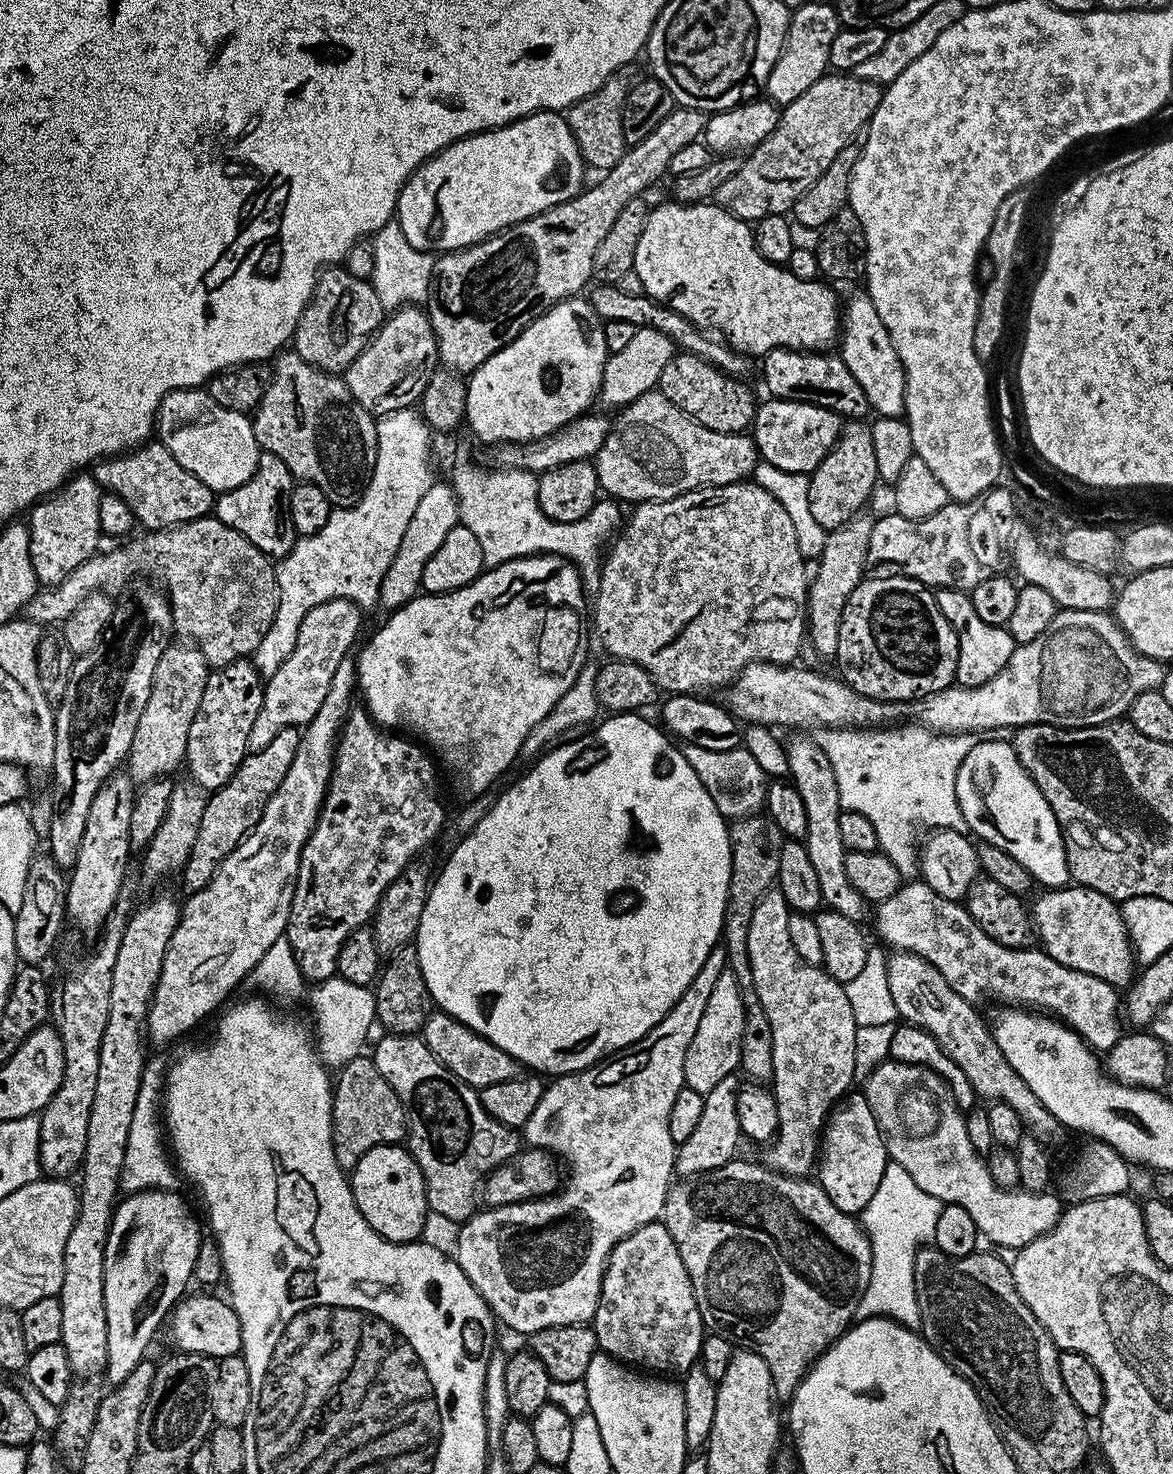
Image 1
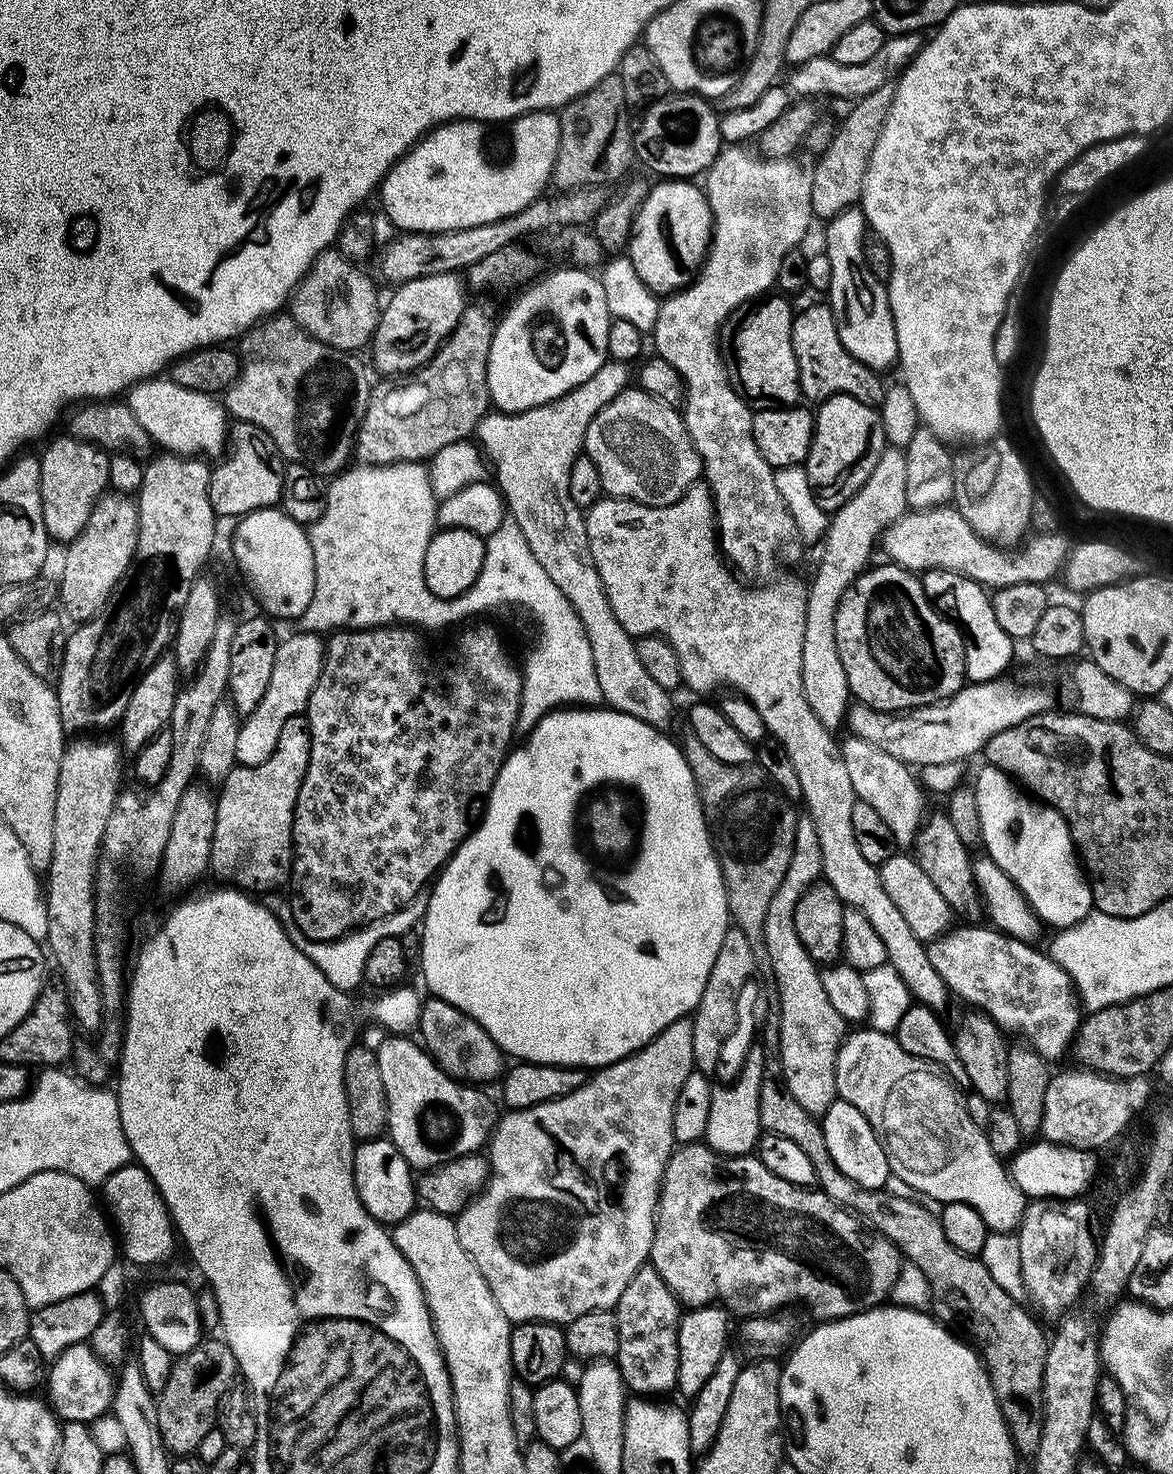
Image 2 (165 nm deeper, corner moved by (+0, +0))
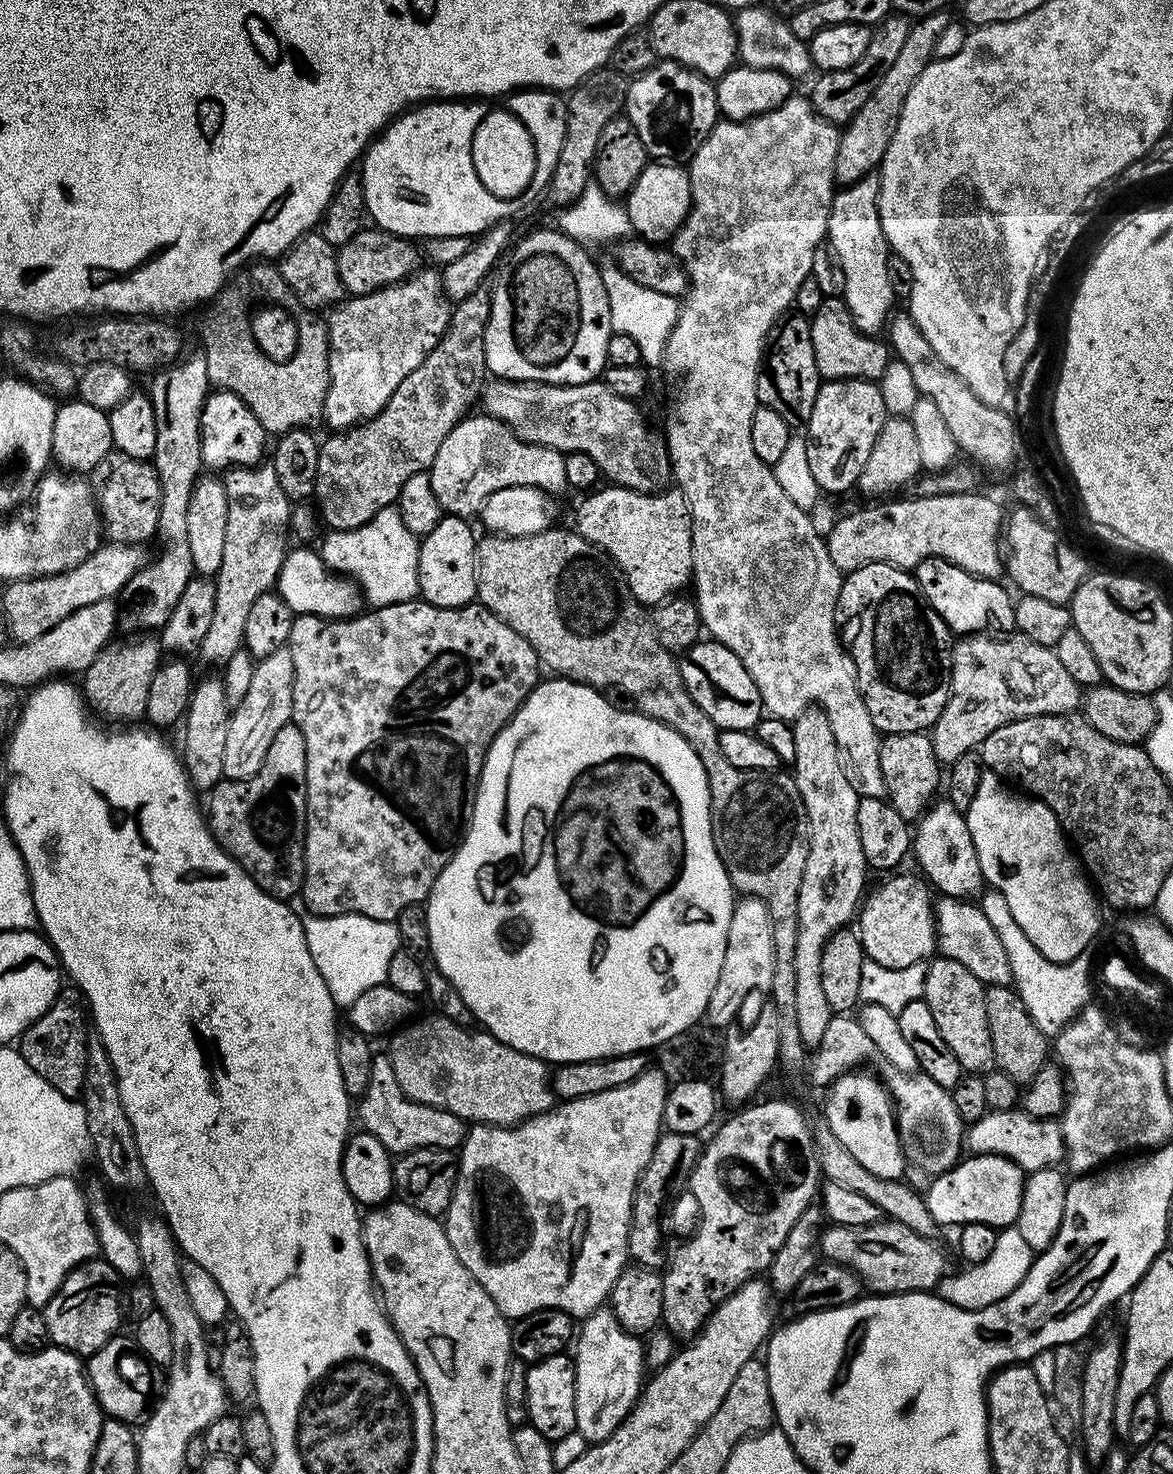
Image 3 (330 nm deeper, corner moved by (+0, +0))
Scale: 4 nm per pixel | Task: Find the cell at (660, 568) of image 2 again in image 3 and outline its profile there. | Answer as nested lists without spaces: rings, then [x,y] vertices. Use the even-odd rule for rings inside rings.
[[[619,486],[607,487],[601,487],[581,499],[585,500],[576,512],[575,531],[580,533],[583,540],[589,540],[608,555],[640,604],[655,606],[669,596],[683,593],[684,587],[687,584],[689,587],[692,580],[692,519],[680,489],[672,486],[663,492],[635,492]]]

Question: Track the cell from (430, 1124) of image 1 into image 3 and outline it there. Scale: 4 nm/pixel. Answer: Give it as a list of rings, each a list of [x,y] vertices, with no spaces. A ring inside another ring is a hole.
[[[373,1055],[370,1066],[370,1082],[366,1086],[364,1095],[359,1097],[360,1125],[382,1146],[386,1146],[389,1153],[403,1154],[413,1152],[415,1148],[443,1148],[459,1149],[464,1143],[466,1122],[454,1114],[441,1108],[431,1108],[425,1104],[416,1104],[398,1086],[398,1078],[394,1078],[392,1063],[387,1055]]]

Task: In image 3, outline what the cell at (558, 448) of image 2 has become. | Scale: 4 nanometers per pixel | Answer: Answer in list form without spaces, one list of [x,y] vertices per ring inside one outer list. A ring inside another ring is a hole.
[[[469,414],[457,422],[454,430],[442,438],[438,454],[428,477],[445,513],[472,518],[478,512],[476,492],[487,494],[503,488],[512,488],[515,484],[527,488],[539,488],[545,494],[565,491],[566,482],[565,453],[547,448],[544,444],[527,444],[513,434],[512,429],[501,420],[495,420],[487,414]]]

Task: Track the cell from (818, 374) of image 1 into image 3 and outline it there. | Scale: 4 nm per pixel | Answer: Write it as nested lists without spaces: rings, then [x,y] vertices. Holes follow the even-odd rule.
[[[826,296],[818,310],[810,316],[810,342],[814,342],[814,362],[818,365],[821,381],[871,380],[878,382],[886,374],[890,348],[883,339],[868,336],[858,326],[839,296]]]

